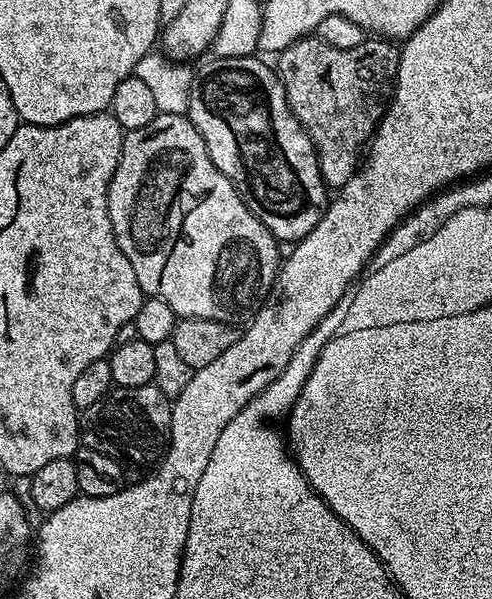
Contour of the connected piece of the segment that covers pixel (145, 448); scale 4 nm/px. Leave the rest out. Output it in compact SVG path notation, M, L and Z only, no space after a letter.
M153 384L112 389L106 398L81 411L79 433L83 446L113 456L128 475L146 475L167 453L171 441L171 402Z

